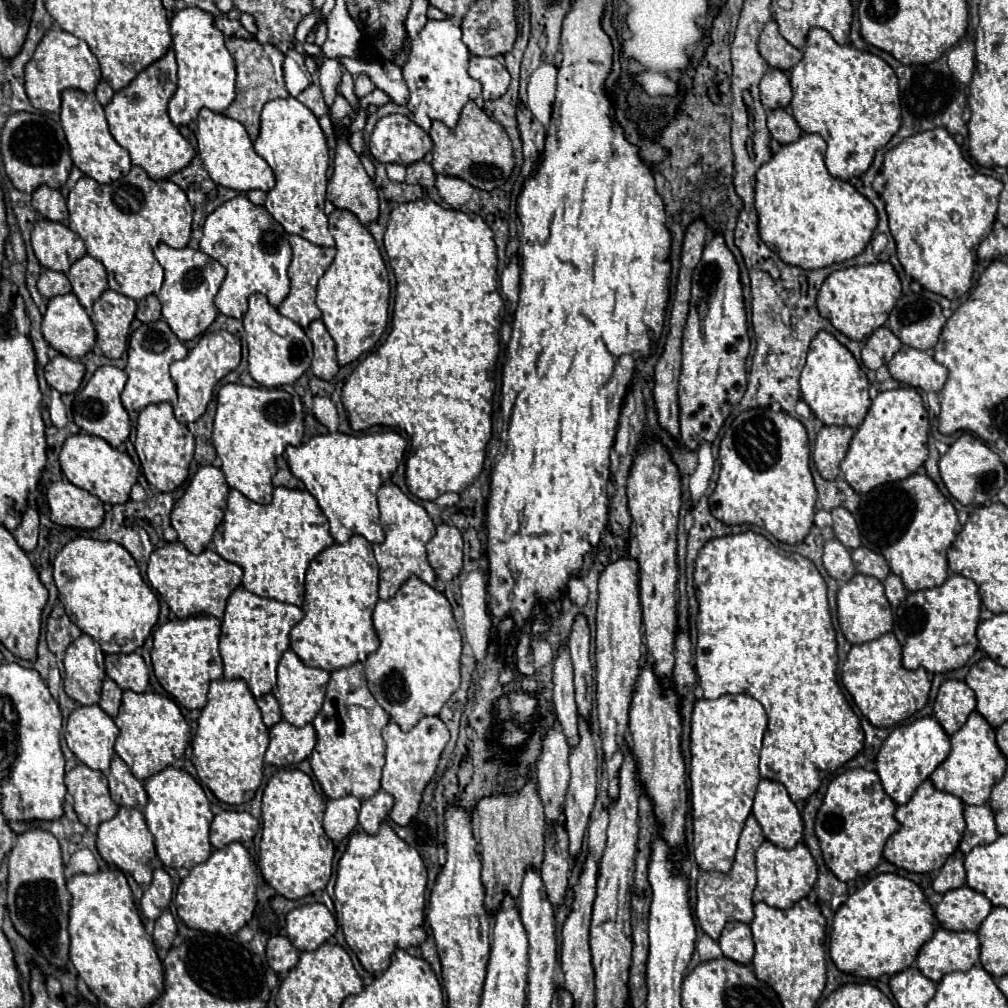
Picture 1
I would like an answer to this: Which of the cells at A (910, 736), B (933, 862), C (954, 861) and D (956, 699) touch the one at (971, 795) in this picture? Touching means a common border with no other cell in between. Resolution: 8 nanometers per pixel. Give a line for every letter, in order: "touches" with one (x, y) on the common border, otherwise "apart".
A: touches (944, 760)
B: touches (945, 791)
C: apart
D: touches (964, 722)

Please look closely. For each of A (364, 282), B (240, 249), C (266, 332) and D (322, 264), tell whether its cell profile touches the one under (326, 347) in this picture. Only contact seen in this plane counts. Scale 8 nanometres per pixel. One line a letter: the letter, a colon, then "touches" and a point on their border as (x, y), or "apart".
A: touches (333, 340)
B: apart
C: touches (312, 347)
D: touches (312, 321)

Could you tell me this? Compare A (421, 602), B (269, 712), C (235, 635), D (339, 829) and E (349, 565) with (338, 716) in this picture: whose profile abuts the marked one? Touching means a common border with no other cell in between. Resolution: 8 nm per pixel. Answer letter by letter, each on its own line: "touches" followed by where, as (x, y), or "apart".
A: touches (372, 694)
B: apart
C: apart
D: touches (345, 795)
E: touches (347, 666)

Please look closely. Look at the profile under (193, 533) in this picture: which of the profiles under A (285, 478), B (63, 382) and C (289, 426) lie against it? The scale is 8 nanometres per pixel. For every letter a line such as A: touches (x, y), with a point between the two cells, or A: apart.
A: apart
B: apart
C: touches (224, 476)

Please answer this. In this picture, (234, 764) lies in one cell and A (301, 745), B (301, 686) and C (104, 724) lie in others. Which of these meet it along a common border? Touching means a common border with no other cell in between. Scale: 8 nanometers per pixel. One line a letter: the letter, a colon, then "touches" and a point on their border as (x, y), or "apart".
A: touches (267, 746)
B: apart
C: apart

